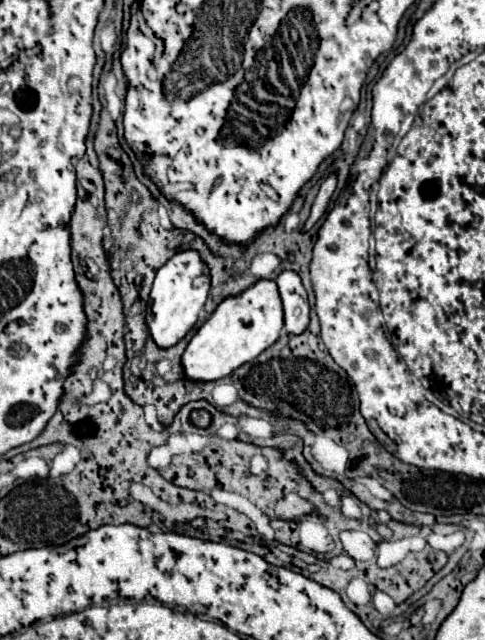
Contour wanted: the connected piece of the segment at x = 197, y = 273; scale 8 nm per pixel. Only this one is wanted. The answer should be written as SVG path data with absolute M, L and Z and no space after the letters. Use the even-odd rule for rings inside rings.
M181 251L173 255L157 271L157 277L149 295L149 311L145 315L145 325L159 349L169 349L187 335L187 331L197 323L199 311L205 305L207 293L209 293L209 275L197 251Z

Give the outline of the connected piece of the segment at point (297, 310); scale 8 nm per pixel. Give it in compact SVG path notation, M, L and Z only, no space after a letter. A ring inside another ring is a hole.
M283 271L277 277L277 287L285 311L285 329L289 335L301 335L309 327L307 291L293 271Z

